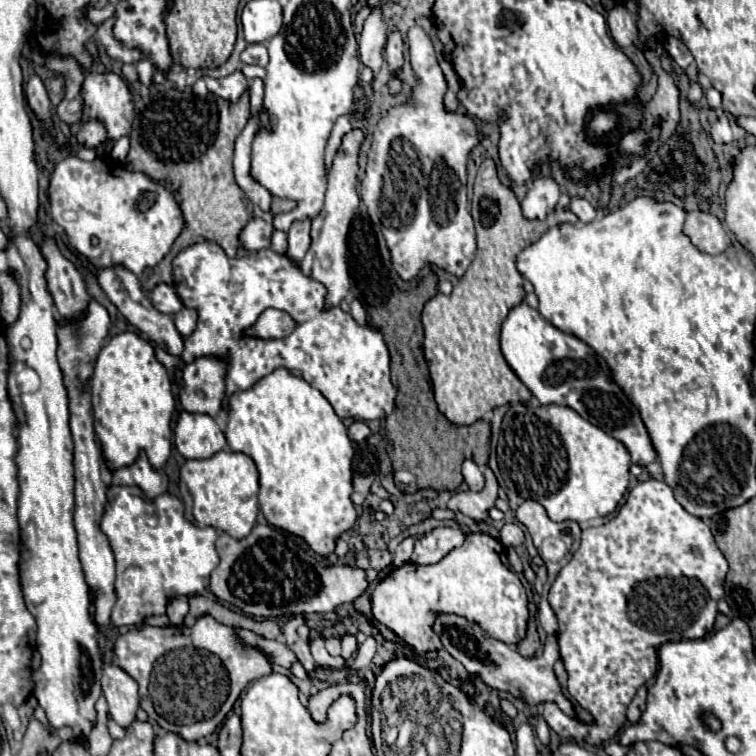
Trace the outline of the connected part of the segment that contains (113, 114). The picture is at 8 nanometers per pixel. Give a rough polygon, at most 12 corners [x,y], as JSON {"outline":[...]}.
{"outline":[[87,73],[83,121],[111,139],[131,131],[133,95],[115,73]]}

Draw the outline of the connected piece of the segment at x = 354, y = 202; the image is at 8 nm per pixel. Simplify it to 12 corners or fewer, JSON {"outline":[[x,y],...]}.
{"outline":[[363,133],[343,137],[325,205],[313,219],[303,273],[339,305],[351,287],[347,233]]}

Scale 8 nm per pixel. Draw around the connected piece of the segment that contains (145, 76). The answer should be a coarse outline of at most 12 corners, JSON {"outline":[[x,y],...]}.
{"outline":[[139,59],[135,69],[143,85],[151,85],[155,67],[149,59]]}

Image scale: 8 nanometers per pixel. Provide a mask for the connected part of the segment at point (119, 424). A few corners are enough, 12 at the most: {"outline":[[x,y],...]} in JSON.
{"outline":[[133,331],[97,355],[89,389],[111,469],[171,453],[175,399]]}

